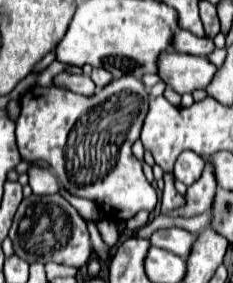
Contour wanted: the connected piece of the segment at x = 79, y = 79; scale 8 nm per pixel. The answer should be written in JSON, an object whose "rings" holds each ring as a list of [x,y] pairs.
{"rings":[[[60,73],[56,79],[54,79],[56,85],[64,85],[68,87],[70,91],[78,93],[78,95],[94,95],[96,93],[96,85],[92,83],[90,77],[84,77],[84,75],[70,75],[70,73]]]}

